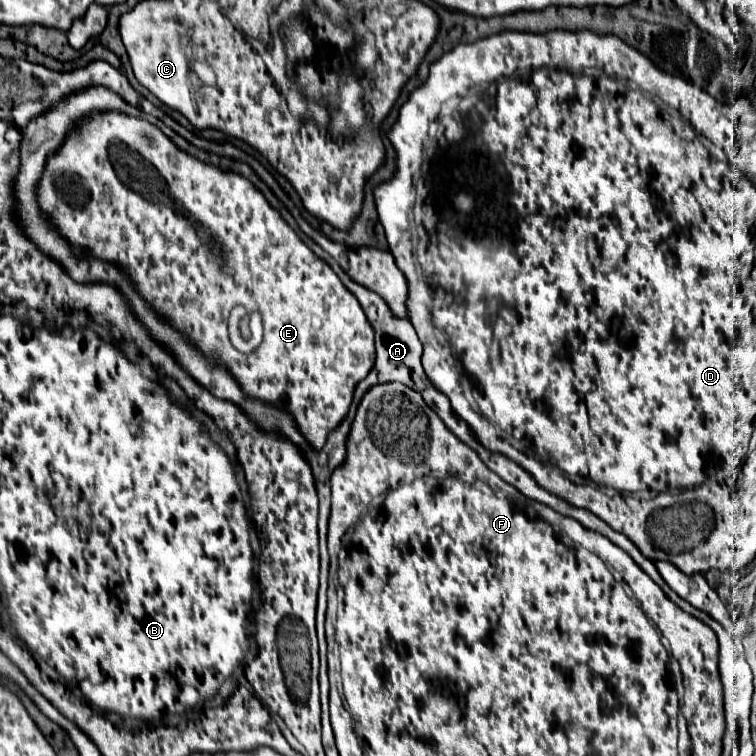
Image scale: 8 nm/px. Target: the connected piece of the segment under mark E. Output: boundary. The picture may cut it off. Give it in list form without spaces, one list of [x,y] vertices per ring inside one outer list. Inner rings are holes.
[[[103,113],[103,115],[93,115],[91,119],[83,121],[81,127],[71,133],[67,137],[67,143],[63,143],[61,151],[57,151],[49,163],[47,163],[47,173],[43,175],[43,183],[39,185],[39,201],[41,207],[51,215],[53,225],[59,227],[59,231],[75,245],[75,247],[83,247],[89,253],[93,253],[99,259],[105,261],[115,261],[119,263],[129,277],[135,281],[139,293],[161,313],[165,315],[173,327],[177,327],[179,331],[183,331],[203,353],[207,353],[207,357],[225,363],[227,367],[231,367],[231,373],[235,375],[235,379],[239,379],[241,387],[245,389],[245,393],[249,393],[251,397],[259,397],[265,401],[273,401],[277,405],[287,407],[295,419],[297,425],[301,429],[301,433],[305,435],[305,439],[321,449],[325,439],[327,439],[327,431],[331,431],[331,427],[337,427],[341,423],[341,419],[347,415],[347,407],[351,405],[351,391],[355,387],[355,383],[359,383],[359,379],[363,379],[367,375],[367,371],[371,371],[371,363],[375,361],[375,347],[373,347],[373,329],[367,323],[357,299],[345,289],[345,285],[341,285],[339,277],[335,275],[335,271],[323,263],[323,259],[317,259],[307,245],[303,245],[303,241],[297,237],[297,233],[281,219],[281,215],[269,207],[267,199],[263,199],[263,195],[259,197],[259,191],[255,191],[255,187],[251,187],[251,183],[247,183],[247,179],[243,179],[241,175],[231,175],[231,173],[223,173],[217,171],[217,167],[205,165],[197,159],[193,159],[191,155],[183,153],[181,149],[177,149],[155,125],[143,121],[143,119],[135,119],[135,117],[127,117],[127,115],[119,115],[119,113]],[[117,139],[117,167],[115,167],[115,159],[111,157],[111,149],[115,145]],[[229,211],[237,211],[237,215],[241,215],[239,219],[243,223],[229,223],[233,219],[229,219],[223,213]],[[243,305],[247,309],[247,315],[251,315],[253,311],[257,311],[263,319],[263,341],[257,349],[253,349],[251,353],[241,353],[233,347],[233,343],[229,341],[229,333],[227,333],[227,319],[233,307]]]

